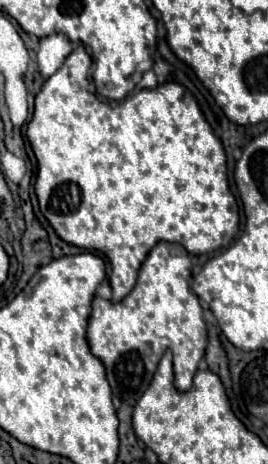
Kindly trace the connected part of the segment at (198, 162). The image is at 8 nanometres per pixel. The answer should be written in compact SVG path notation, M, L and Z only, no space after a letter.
M77 46L65 64L43 82L35 96L27 138L39 162L35 192L43 216L65 242L99 250L109 258L113 302L119 302L135 286L139 266L157 242L179 242L191 254L229 246L239 230L239 206L229 188L225 148L185 86L165 82L109 104L89 92L89 68L91 56Z

